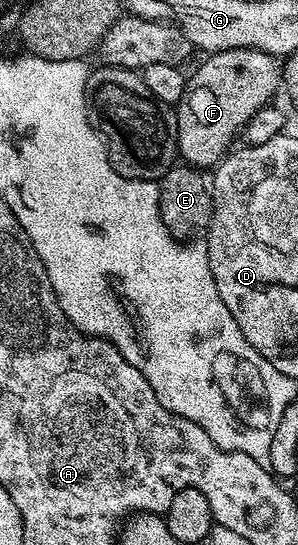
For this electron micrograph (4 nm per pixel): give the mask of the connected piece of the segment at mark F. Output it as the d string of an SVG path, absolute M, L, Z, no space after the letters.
M238 48L213 52L195 73L190 73L187 82L187 93L180 98L177 111L177 152L183 156L190 167L198 170L211 170L227 155L229 149L236 143L242 133L244 124L250 122L263 108L272 103L275 91L281 88L281 64L276 57L252 48Z

